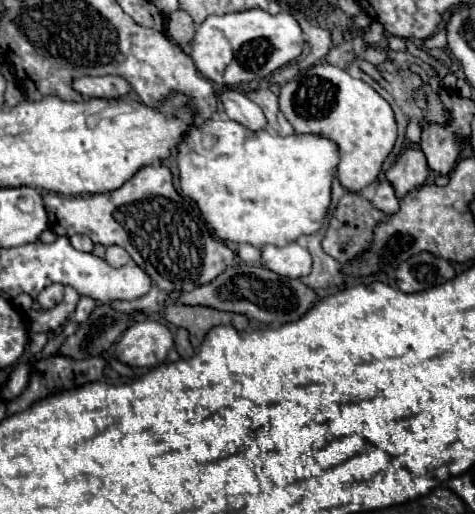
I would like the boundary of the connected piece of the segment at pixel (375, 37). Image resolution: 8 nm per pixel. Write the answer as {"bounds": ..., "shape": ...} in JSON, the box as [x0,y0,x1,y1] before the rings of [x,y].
{"bounds":[363,22,383,44],"shape":[[[371,22],[371,28],[369,28],[369,32],[365,32],[363,40],[367,44],[373,44],[373,42],[379,42],[381,38],[383,38],[383,26],[379,22]]]}

